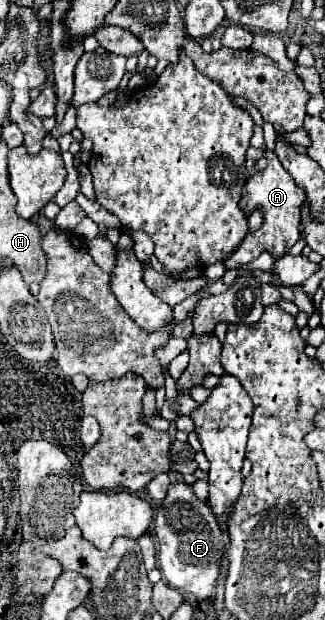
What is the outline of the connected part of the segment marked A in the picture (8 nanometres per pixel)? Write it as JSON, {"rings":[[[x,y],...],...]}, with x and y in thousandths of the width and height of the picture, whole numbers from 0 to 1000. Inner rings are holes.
{"rings":[[[815,244],[815,256],[822,256],[822,269],[803,279],[785,279],[760,298],[754,298],[754,315],[760,315],[760,327],[735,327],[735,334],[760,344],[778,340],[803,340],[809,344],[809,360],[791,373],[766,376],[748,389],[748,395],[692,418],[692,434],[729,434],[742,427],[772,424],[778,418],[797,415],[797,408],[822,405],[846,415],[871,415],[920,385],[926,385],[926,324],[938,321],[938,308],[920,305],[895,282],[871,273],[871,266],[858,263],[858,256],[846,253],[840,244]]]}

